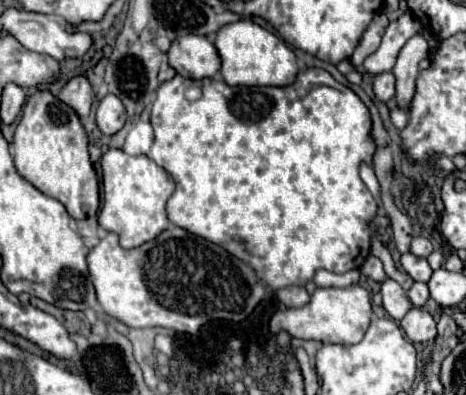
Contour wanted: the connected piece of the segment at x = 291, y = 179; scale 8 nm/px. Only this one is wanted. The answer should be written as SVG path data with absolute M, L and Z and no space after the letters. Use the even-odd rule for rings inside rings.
M307 69L305 73L299 73L295 83L289 87L229 87L221 79L221 75L215 75L211 79L201 79L201 81L189 81L189 79L183 79L181 75L175 75L171 81L161 83L157 89L157 99L153 101L153 109L151 109L151 125L155 131L155 141L149 151L149 157L167 173L171 173L177 185L175 193L167 201L169 221L193 235L201 235L203 239L209 239L211 243L225 247L225 251L249 263L249 267L257 271L257 277L263 283L267 283L271 289L277 291L287 285L305 287L307 281L313 279L317 269L345 273L345 271L361 267L361 263L367 259L369 237L371 237L369 219L373 219L377 213L377 201L373 199L373 195L369 193L369 189L359 177L359 163L361 161L371 163L371 157L375 153L375 145L369 135L371 117L363 101L349 87L337 83L327 71ZM191 83L197 89L201 89L201 97L197 101L189 101L185 97L185 89Z

